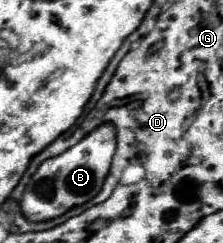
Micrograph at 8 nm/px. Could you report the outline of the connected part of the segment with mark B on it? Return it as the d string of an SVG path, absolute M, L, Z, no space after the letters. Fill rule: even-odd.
M103 123L65 153L43 161L37 173L31 177L29 185L25 187L21 199L23 215L29 221L47 221L63 215L67 209L75 205L83 205L89 199L93 199L101 191L101 185L111 169L115 147L117 147L117 131L111 123Z

